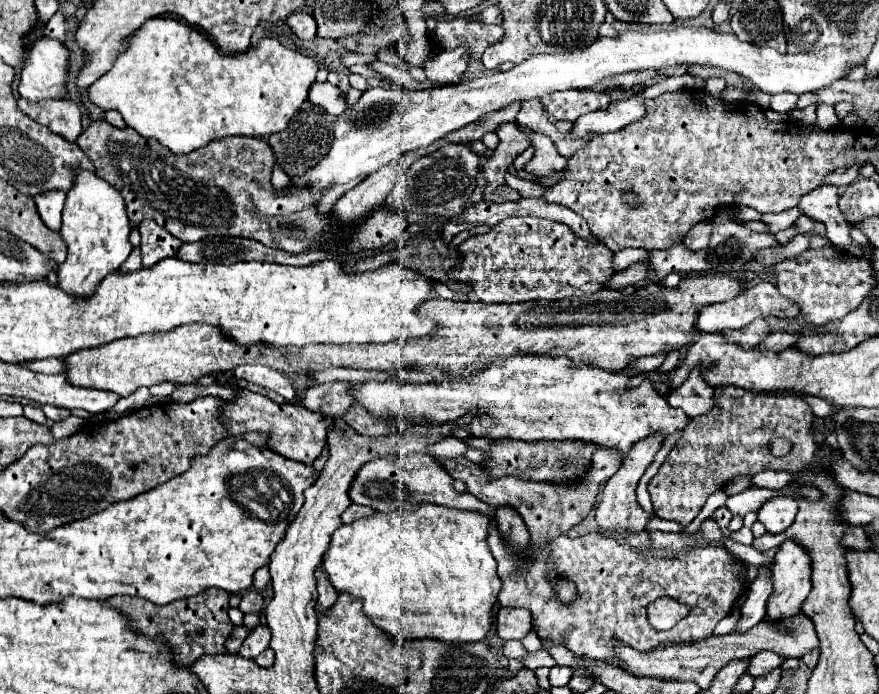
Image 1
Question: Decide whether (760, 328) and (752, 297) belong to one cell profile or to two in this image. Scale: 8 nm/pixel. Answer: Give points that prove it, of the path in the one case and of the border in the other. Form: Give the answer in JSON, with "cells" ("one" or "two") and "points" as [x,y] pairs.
{"cells":"two","points":[[723,333],[724,331],[746,328],[749,324],[752,324],[756,319],[765,319]]}

